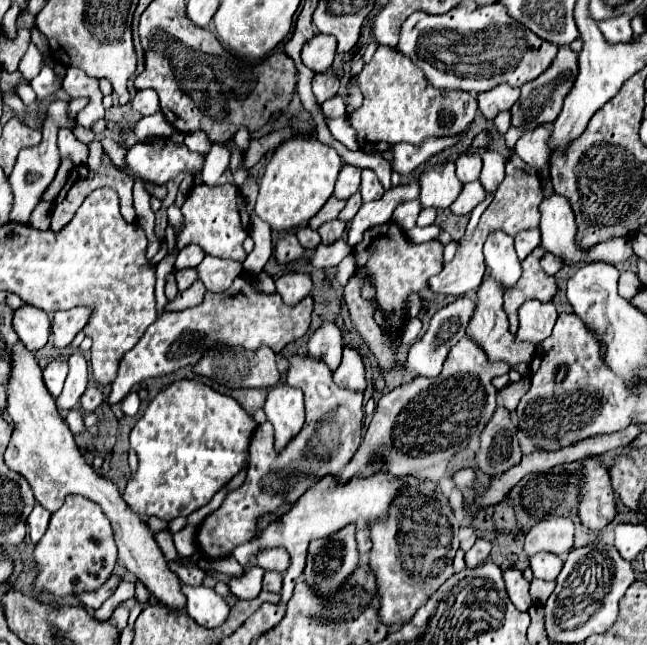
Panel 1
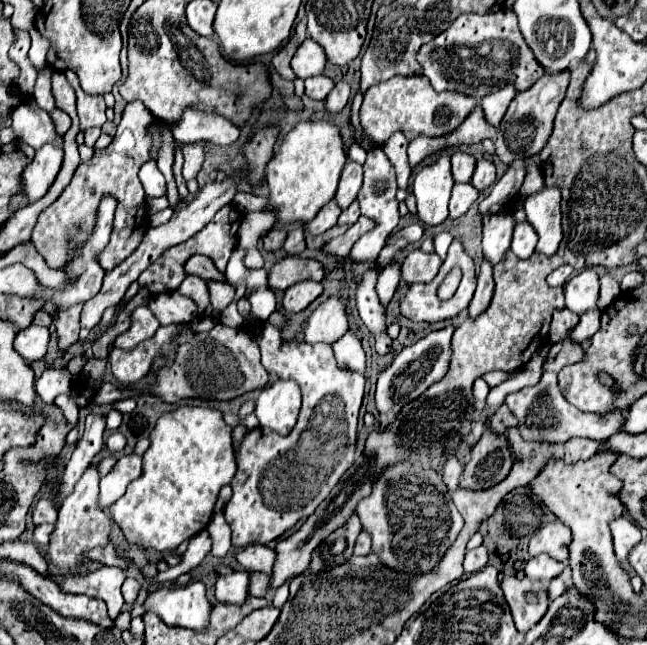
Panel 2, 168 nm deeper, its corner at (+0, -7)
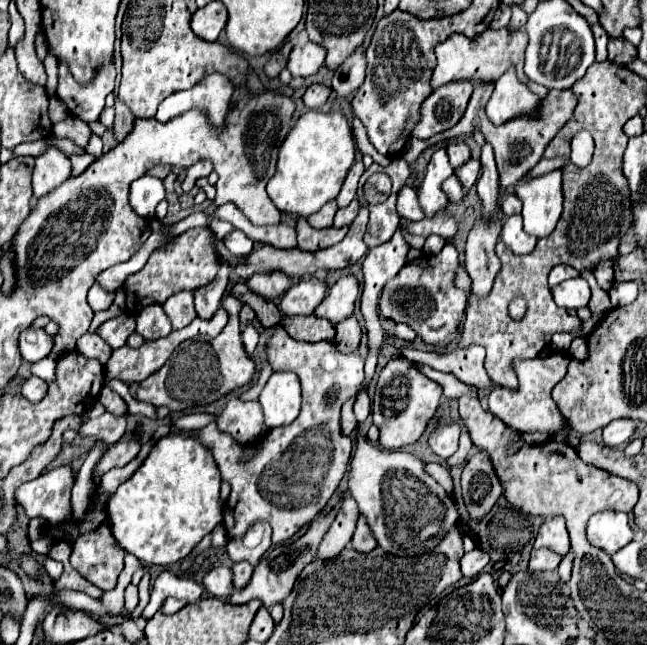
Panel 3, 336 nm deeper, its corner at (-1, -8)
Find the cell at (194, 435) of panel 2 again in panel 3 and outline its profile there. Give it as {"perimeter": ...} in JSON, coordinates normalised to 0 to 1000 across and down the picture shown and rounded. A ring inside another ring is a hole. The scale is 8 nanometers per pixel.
{"perimeter":[[[266,662],[266,671],[250,678],[216,721],[216,727],[182,755],[167,780],[170,820],[189,851],[210,860],[226,876],[263,876],[284,867],[315,829],[321,829],[343,808],[340,777],[340,727],[328,709],[328,699],[303,678]]]}

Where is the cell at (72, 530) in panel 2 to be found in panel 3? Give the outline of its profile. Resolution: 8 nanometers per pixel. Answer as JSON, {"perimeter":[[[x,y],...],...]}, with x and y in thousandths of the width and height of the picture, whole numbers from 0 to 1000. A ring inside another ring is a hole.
{"perimeter":[[[182,684],[179,690],[170,690],[167,699],[158,705],[158,712],[145,721],[142,727],[142,740],[158,740],[158,733],[170,730],[173,724],[185,724],[201,718],[216,699],[216,687],[213,684]]]}

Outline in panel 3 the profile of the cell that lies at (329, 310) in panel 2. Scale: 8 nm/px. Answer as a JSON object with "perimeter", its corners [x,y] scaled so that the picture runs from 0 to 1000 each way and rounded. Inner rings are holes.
{"perimeter":[[[532,426],[519,436],[519,442],[507,451],[504,464],[488,476],[485,488],[495,495],[507,495],[513,504],[538,495],[547,482],[547,470],[553,460],[553,436],[547,426]]]}

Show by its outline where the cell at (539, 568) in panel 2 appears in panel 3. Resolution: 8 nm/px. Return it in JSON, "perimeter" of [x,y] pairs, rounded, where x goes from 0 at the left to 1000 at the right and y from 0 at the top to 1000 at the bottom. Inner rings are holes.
{"perimeter":[[[825,851],[822,864],[819,864],[819,885],[832,888],[832,885],[853,885],[866,876],[869,864],[859,860],[856,854],[847,851]]]}

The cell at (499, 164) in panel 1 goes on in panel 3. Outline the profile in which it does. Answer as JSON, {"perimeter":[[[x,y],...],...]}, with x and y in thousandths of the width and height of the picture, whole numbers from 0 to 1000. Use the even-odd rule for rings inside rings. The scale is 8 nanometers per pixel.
{"perimeter":[[[726,247],[717,259],[711,259],[711,265],[705,265],[705,271],[708,271],[711,284],[717,284],[717,290],[726,293],[730,287],[736,287],[736,281],[739,281],[739,274],[742,274],[742,262],[745,262],[742,250]]]}

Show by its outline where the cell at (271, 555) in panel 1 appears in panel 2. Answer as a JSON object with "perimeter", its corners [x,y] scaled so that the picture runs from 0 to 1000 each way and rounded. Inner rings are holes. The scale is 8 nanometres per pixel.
{"perimeter":[[[388,843],[376,853],[369,853],[363,859],[366,871],[379,881],[379,884],[400,884],[400,887],[410,887],[410,890],[419,890],[419,881],[422,881],[422,871],[425,871],[425,853],[416,850],[416,847],[403,847],[403,843]]]}

